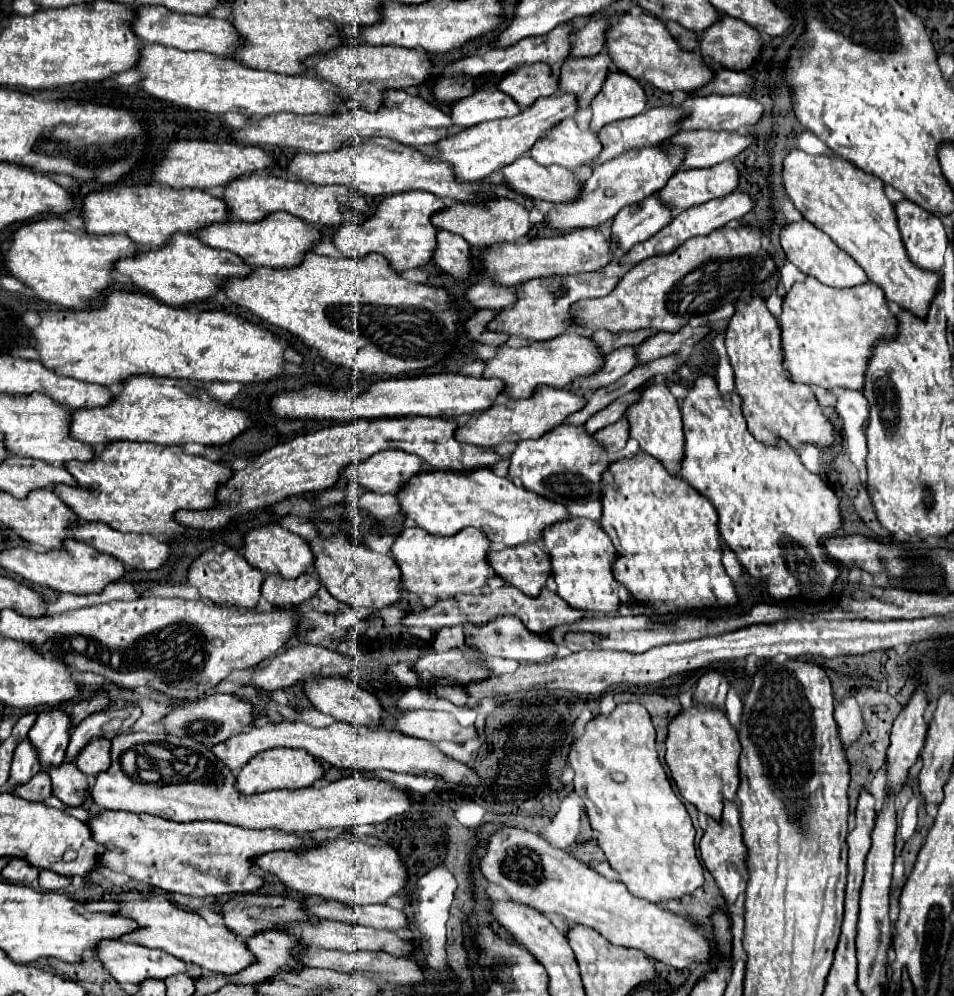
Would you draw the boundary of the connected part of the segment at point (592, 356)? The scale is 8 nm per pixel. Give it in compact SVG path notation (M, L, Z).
M568 331L556 339L540 341L528 347L512 349L506 343L500 345L498 355L490 361L486 361L484 377L496 377L506 383L506 395L512 399L528 399L536 393L536 387L540 385L552 385L552 387L568 387L578 377L590 377L596 375L604 365L604 353L600 347L588 339L578 335L576 331Z

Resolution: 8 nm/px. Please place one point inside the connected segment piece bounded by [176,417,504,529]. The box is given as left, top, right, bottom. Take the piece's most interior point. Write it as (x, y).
(312, 462)

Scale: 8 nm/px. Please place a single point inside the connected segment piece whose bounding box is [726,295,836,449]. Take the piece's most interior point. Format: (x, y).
(775, 407)

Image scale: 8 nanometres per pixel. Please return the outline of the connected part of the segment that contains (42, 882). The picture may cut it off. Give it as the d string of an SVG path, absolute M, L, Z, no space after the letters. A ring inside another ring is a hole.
M40 871L38 885L42 891L64 891L70 885L70 879L64 879L62 875L56 875L52 871Z

